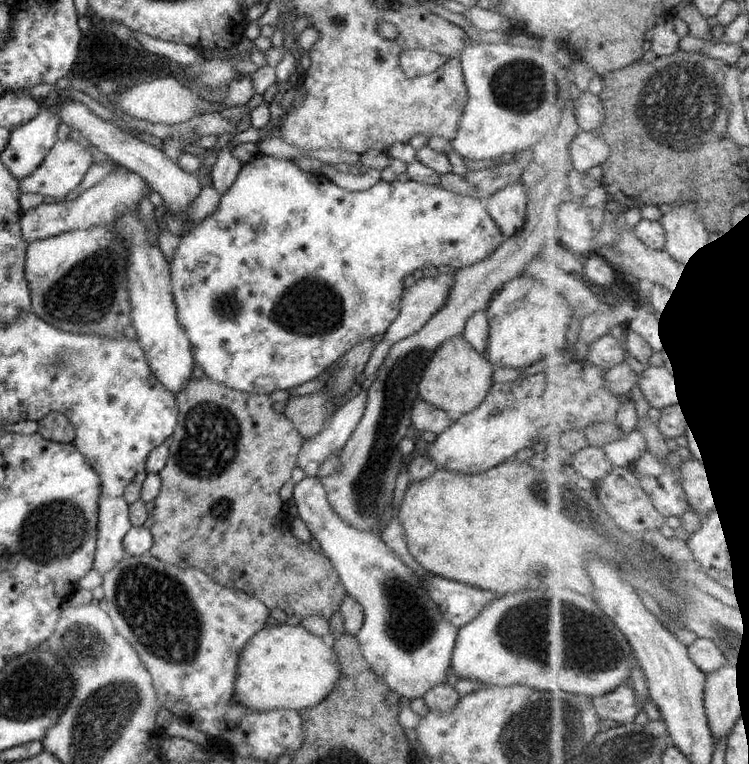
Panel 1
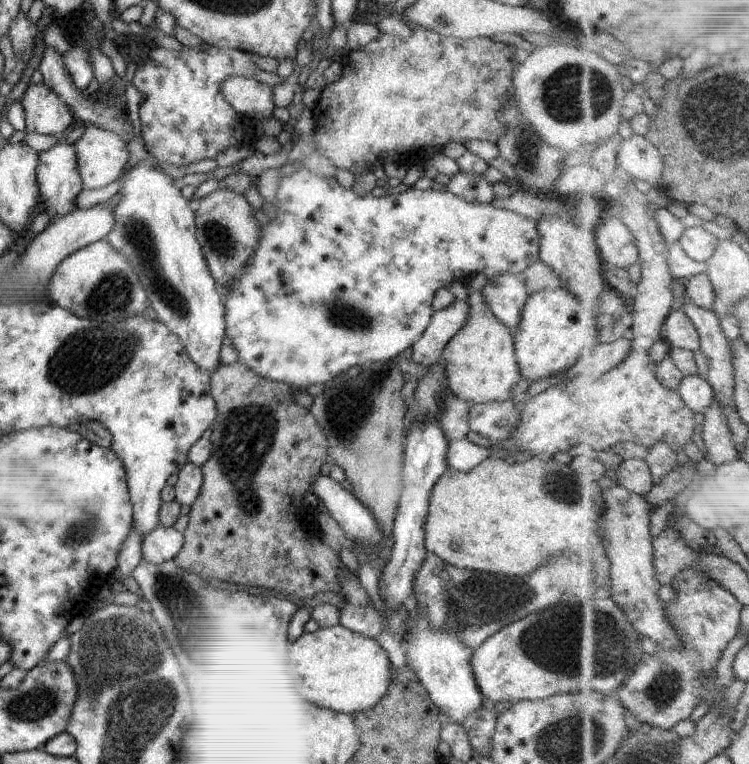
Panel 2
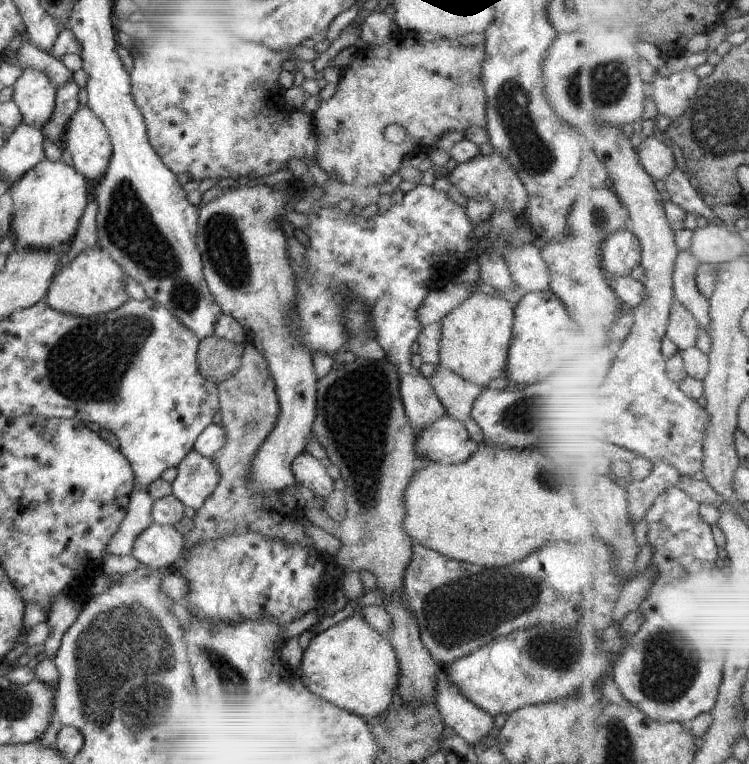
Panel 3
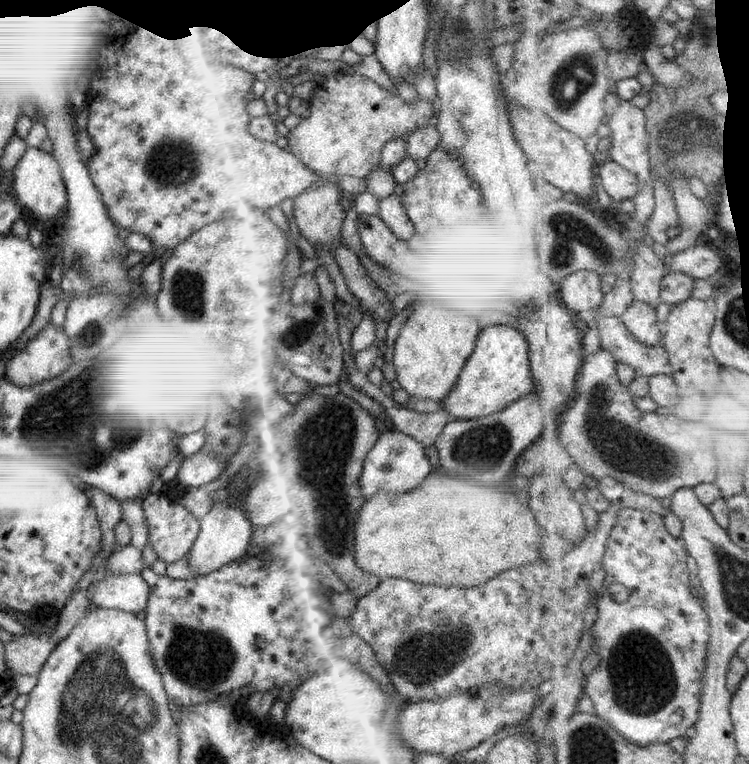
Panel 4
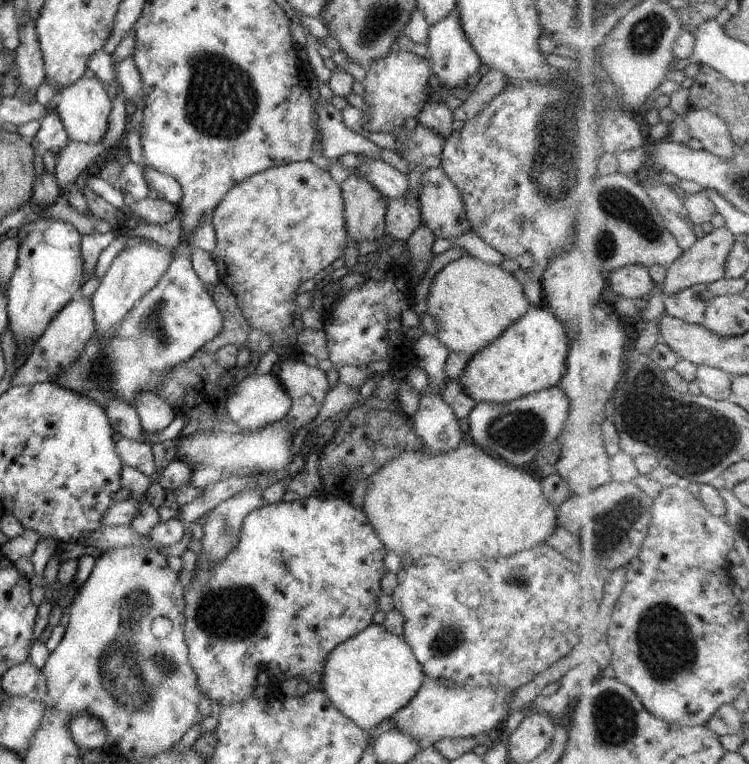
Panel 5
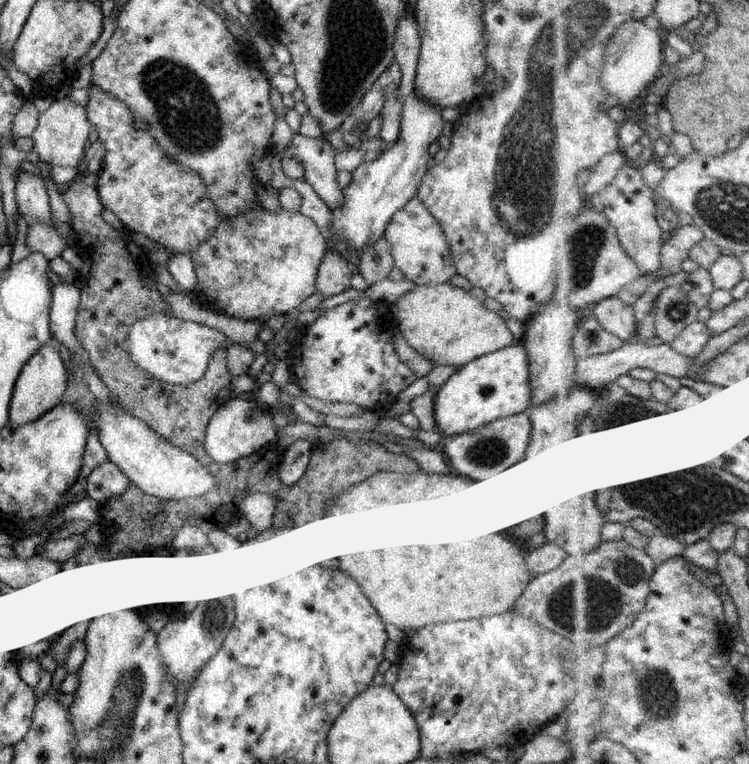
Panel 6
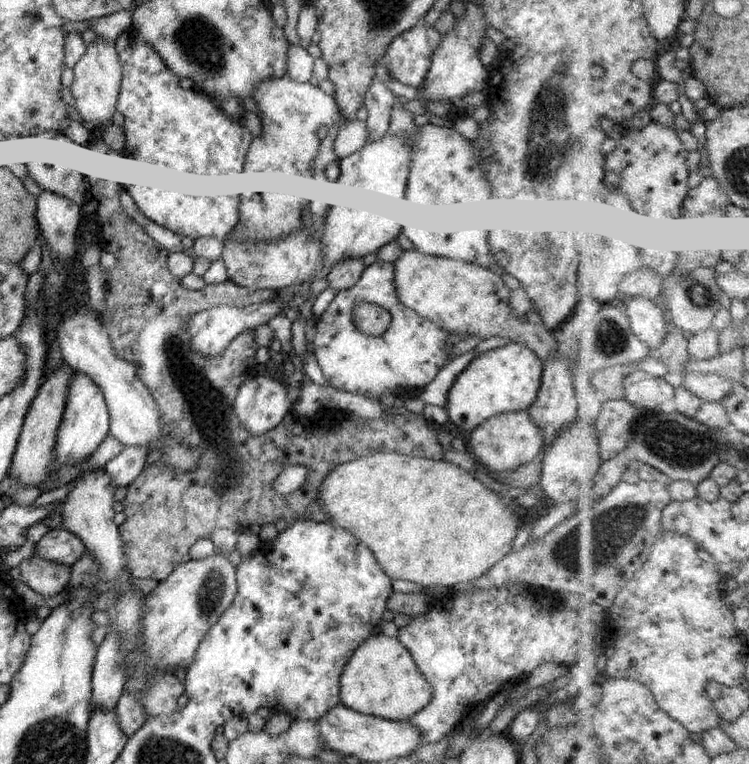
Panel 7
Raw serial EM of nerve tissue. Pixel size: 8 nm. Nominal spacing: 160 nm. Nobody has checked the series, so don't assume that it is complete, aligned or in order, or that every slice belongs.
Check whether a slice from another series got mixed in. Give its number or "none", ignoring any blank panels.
none

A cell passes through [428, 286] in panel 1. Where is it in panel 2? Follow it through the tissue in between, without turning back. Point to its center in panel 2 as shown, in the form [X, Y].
[444, 324]

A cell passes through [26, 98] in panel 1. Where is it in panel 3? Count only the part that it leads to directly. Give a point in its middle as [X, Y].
[34, 96]

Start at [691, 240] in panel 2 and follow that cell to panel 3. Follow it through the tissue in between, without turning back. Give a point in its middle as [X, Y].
[718, 245]

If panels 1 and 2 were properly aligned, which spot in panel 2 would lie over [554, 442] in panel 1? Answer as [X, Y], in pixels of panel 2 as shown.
[587, 450]

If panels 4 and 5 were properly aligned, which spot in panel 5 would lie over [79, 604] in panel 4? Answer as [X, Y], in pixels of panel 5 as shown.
[107, 549]

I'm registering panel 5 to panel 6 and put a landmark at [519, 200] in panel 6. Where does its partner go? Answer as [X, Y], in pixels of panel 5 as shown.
[544, 171]

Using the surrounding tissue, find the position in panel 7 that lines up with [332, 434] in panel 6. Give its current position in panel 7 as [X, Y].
[353, 414]

